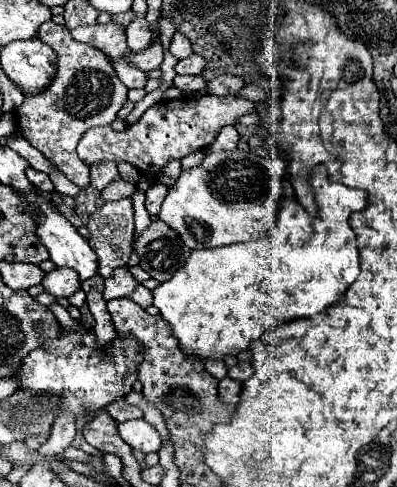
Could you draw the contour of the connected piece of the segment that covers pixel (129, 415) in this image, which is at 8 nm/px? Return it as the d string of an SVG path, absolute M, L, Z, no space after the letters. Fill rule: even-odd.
M119 399L119 401L113 401L111 405L105 407L105 411L117 421L117 423L123 423L123 421L129 421L129 419L141 419L143 417L143 411L135 405L129 405L125 399Z

